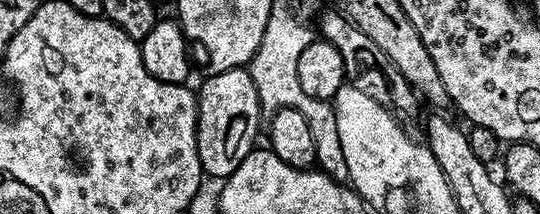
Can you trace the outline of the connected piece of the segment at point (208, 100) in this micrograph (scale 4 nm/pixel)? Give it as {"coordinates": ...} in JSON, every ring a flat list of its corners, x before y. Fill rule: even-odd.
{"coordinates":[[246,67,225,70,224,72,211,72,208,80,197,88,199,113,197,114,197,154,201,158,201,166,208,177,219,176,226,178,241,166,241,162,256,147,255,135,259,132,259,95,257,86,253,86,253,78]]}

